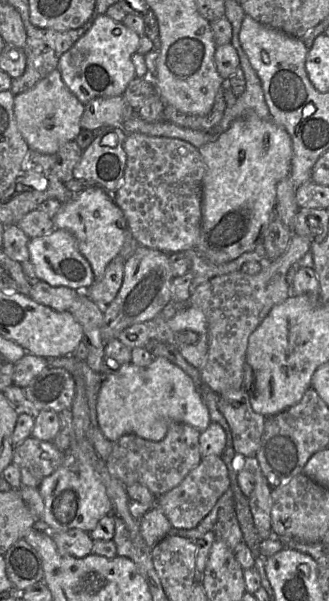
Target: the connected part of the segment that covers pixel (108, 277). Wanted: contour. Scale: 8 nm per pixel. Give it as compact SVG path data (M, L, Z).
M118 254L105 269L101 279L94 280L85 293L97 304L108 306L117 296L123 283L125 259Z

